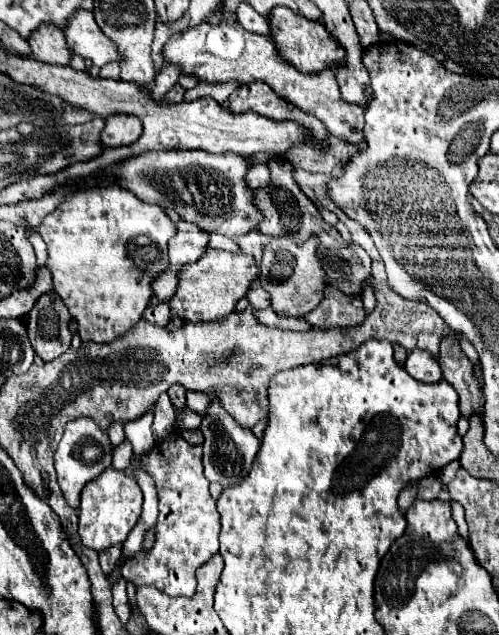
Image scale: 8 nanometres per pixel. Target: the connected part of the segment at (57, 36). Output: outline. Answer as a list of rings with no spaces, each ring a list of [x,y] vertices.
[[[41,25],[29,35],[31,57],[43,63],[69,65],[69,47],[63,39],[63,31],[53,25]]]

